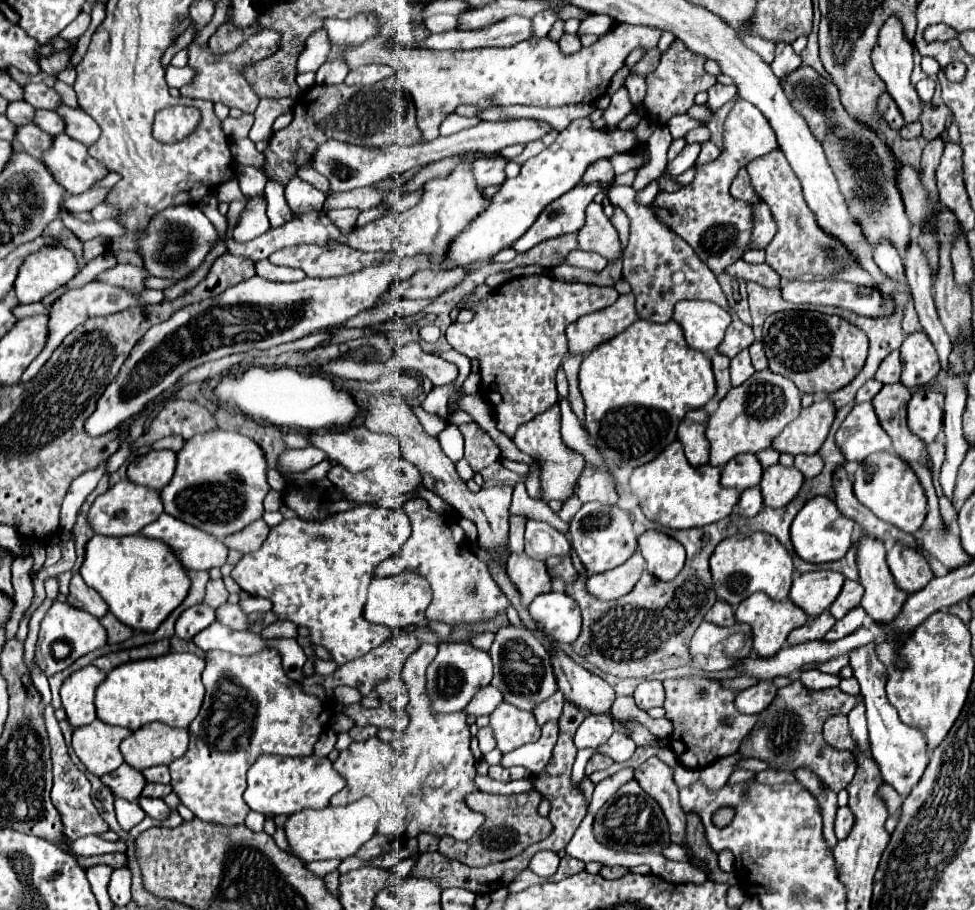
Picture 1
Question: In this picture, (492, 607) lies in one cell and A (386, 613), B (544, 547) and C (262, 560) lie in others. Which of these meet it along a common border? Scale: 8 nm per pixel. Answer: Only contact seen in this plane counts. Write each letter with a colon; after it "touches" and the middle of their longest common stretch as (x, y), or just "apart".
A: touches (420, 577)
B: apart
C: touches (403, 543)

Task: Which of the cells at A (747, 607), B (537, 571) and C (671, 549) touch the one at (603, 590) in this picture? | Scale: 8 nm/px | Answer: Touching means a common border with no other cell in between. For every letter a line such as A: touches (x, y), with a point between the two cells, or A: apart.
A: apart
B: apart
C: touches (643, 558)

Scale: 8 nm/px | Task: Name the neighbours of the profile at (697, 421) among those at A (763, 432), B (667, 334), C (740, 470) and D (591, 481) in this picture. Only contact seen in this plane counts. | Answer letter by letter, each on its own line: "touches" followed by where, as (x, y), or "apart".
A: touches (707, 438)
B: touches (683, 417)
C: apart
D: apart

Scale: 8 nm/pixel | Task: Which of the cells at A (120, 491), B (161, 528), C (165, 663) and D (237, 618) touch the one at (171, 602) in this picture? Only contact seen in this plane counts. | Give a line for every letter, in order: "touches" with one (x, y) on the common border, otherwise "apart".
A: touches (116, 536)
B: touches (168, 547)
C: apart
D: apart

